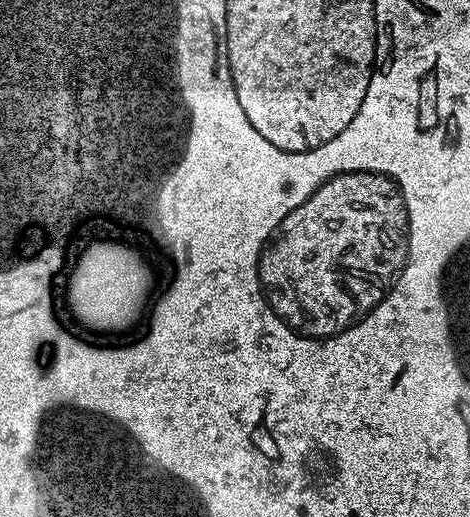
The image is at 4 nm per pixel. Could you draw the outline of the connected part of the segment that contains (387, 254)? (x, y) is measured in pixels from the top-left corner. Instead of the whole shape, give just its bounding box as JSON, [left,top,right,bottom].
[254,169,414,345]

